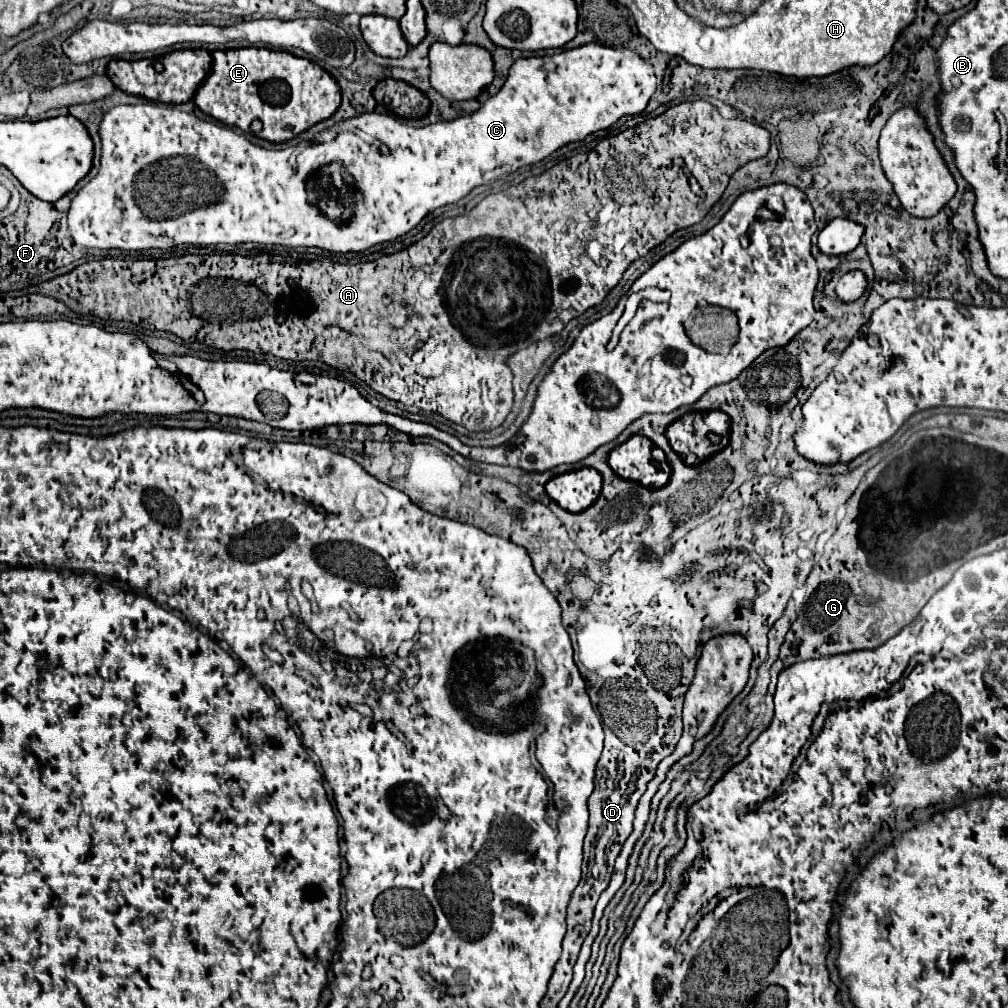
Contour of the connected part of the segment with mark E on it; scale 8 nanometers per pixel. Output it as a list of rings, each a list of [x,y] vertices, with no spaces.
[[[269,48],[217,50],[211,52],[211,58],[213,58],[213,66],[209,70],[209,78],[193,94],[195,106],[201,108],[205,114],[213,116],[215,120],[227,126],[237,126],[243,132],[249,132],[249,124],[255,118],[259,118],[263,122],[263,130],[259,136],[269,142],[285,142],[295,138],[303,130],[311,128],[315,122],[333,116],[341,104],[341,92],[335,78],[307,58],[299,58],[289,52],[269,50]]]

